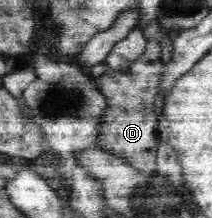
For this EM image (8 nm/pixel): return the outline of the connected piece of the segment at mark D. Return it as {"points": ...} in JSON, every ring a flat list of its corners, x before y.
{"points":[[148,41,144,53,130,63,126,69,109,68,105,74,94,78,98,90,106,96,107,113,102,122,102,135,98,137,98,145,126,160,132,168,152,172,157,169,157,145,159,144,158,116,154,101,158,96,163,67,161,47,154,41]]}

